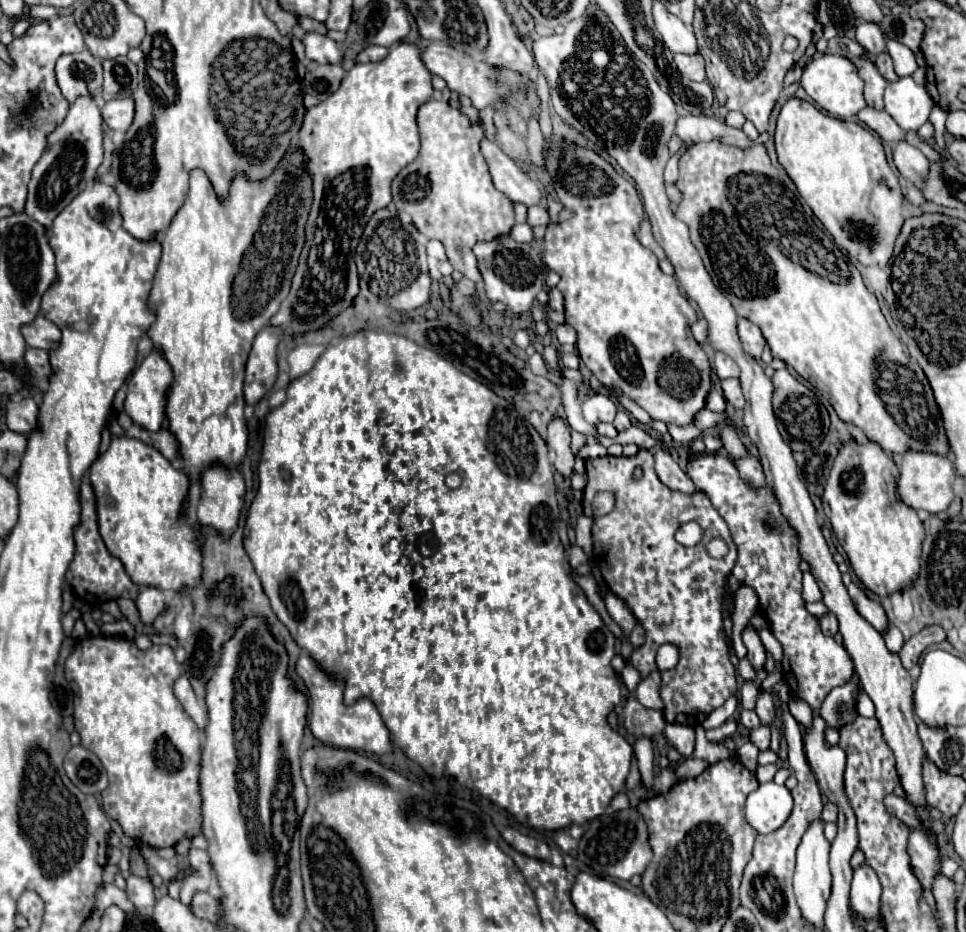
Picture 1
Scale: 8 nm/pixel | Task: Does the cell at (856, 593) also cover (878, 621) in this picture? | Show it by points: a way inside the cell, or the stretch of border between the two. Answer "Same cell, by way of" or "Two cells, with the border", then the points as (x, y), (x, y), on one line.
Same cell, by way of (863, 607)

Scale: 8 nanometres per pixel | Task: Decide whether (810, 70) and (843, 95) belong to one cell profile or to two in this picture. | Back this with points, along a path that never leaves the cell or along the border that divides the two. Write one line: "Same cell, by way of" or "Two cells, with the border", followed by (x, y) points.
Same cell, by way of (827, 86)

